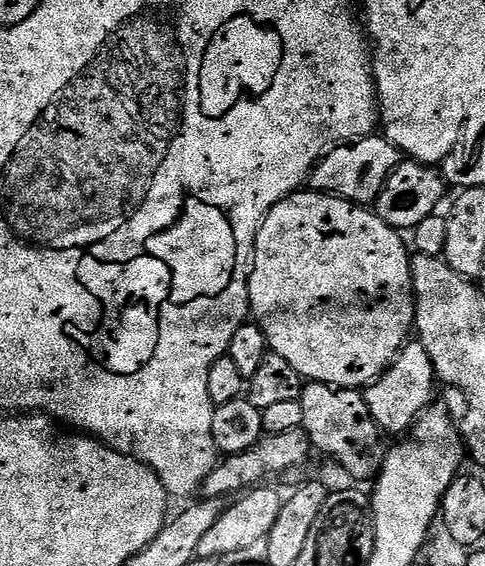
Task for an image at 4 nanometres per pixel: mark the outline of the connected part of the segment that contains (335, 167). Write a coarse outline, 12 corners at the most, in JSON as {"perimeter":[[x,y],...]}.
{"perimeter":[[382,135],[339,143],[311,190],[373,206],[400,163]]}

